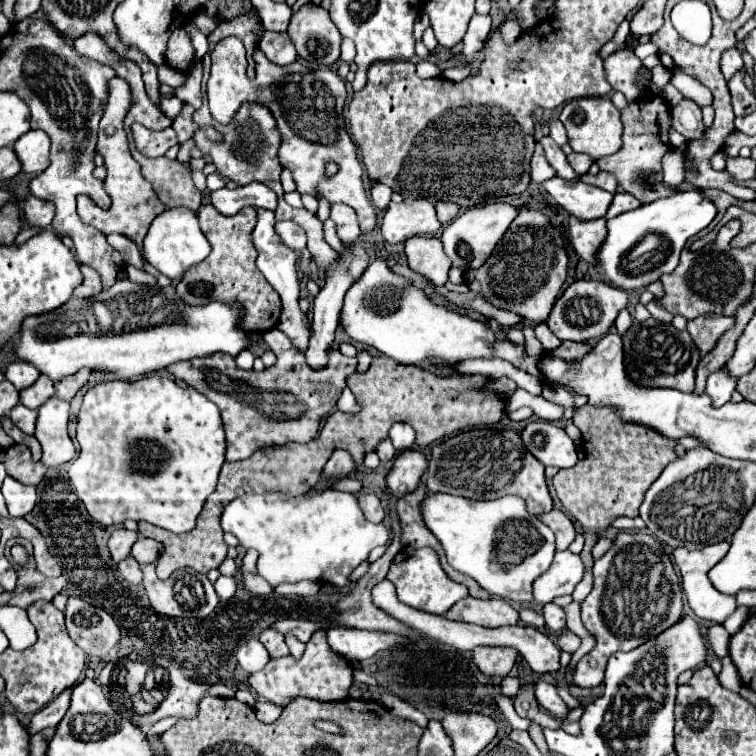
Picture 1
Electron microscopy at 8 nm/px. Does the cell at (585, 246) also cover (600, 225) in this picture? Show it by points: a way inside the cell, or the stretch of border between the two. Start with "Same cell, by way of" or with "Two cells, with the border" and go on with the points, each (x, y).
Same cell, by way of (585, 243)

